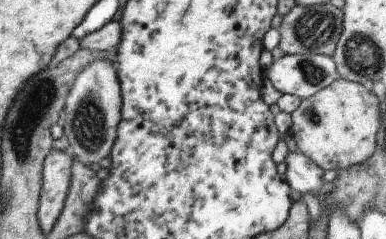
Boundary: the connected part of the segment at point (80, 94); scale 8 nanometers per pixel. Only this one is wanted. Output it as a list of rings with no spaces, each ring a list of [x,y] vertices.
[[[94,60],[78,72],[65,98],[60,124],[68,141],[66,152],[87,167],[107,157],[115,141],[121,107],[119,81],[115,71],[115,67],[108,60]]]

